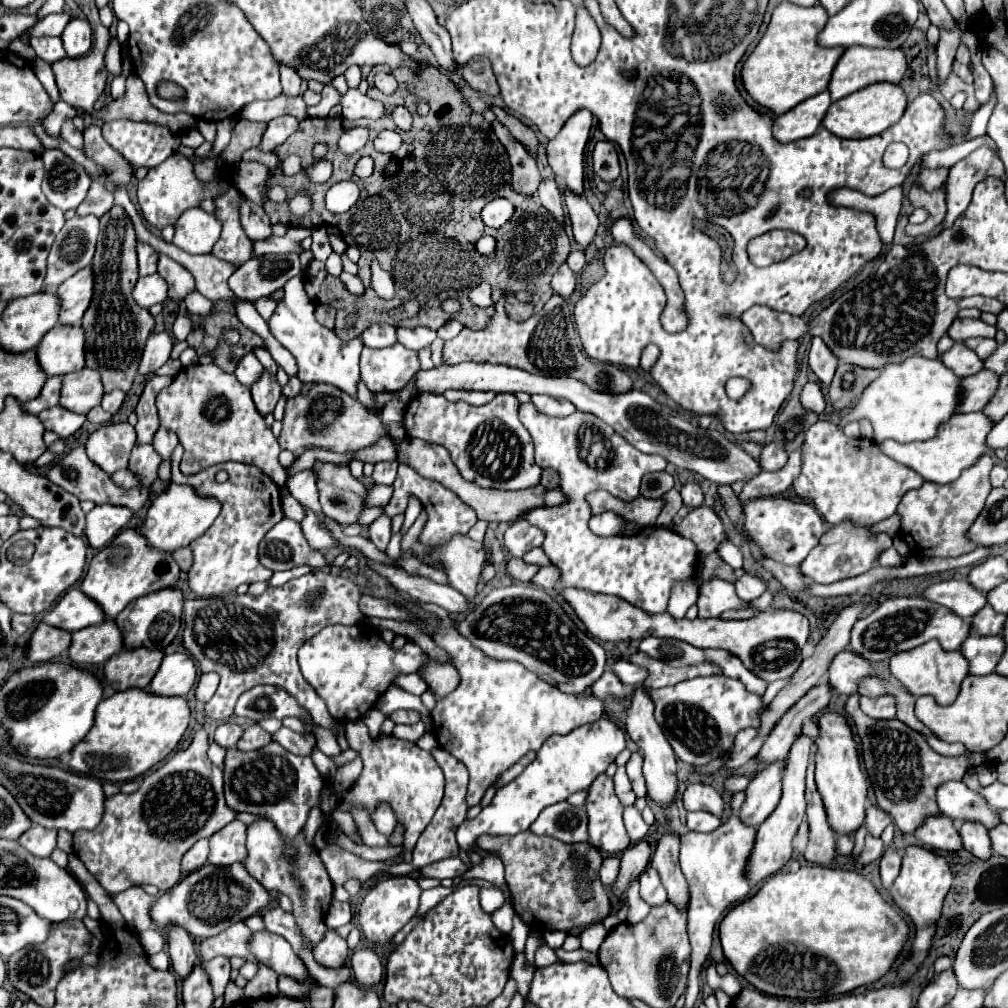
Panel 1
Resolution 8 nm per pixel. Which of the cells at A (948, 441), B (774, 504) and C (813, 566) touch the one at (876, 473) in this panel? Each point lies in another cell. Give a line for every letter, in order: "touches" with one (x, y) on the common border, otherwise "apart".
A: touches (899, 463)
B: touches (817, 511)
C: touches (850, 523)

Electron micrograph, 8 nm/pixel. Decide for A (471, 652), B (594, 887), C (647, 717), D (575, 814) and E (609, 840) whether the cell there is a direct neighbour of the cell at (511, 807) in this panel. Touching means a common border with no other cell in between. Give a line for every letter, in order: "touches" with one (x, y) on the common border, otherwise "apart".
A: touches (569, 731)
B: touches (520, 832)
C: touches (626, 734)
D: touches (543, 809)
E: touches (595, 779)

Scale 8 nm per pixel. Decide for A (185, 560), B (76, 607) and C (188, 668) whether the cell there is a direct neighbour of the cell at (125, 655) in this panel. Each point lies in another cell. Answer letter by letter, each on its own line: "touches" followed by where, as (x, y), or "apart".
A: apart
B: apart
C: touches (155, 671)

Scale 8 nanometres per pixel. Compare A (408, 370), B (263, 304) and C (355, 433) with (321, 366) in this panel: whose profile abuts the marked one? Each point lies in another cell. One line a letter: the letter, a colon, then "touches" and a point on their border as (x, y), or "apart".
A: touches (358, 363)
B: touches (273, 312)
C: touches (333, 386)

